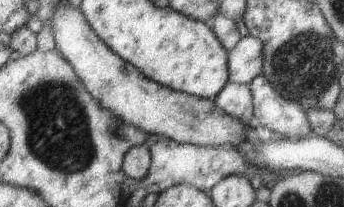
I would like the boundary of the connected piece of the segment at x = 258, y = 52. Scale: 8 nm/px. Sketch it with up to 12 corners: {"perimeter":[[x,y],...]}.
{"perimeter":[[241,37],[228,52],[229,81],[249,85],[263,74],[263,43]]}

